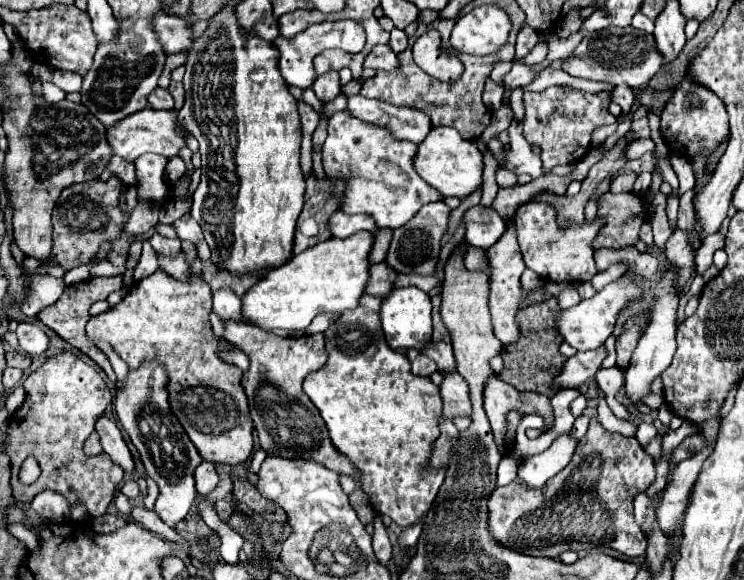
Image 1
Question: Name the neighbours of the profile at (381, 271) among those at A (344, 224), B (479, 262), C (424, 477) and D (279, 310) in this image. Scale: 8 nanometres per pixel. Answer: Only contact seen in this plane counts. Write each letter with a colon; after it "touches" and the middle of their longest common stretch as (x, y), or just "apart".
A: apart
B: apart
C: touches (373, 295)
D: touches (367, 278)

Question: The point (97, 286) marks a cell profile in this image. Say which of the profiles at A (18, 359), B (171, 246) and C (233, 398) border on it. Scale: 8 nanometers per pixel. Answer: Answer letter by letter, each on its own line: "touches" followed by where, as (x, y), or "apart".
A: apart
B: apart
C: touches (86, 333)

